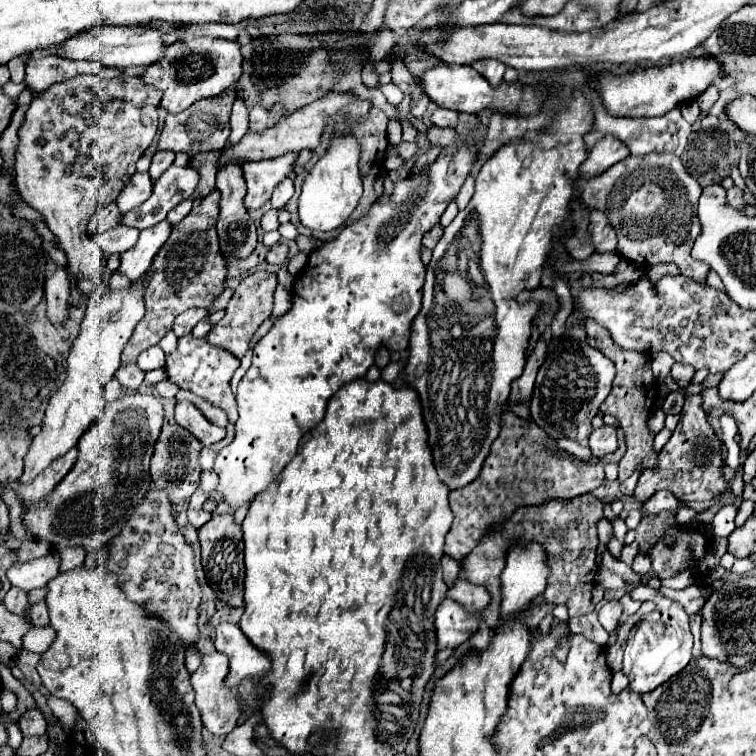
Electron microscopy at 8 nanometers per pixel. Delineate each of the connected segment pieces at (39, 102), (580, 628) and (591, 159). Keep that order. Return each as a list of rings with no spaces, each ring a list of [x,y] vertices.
[[[121,71],[121,73],[119,73],[117,77],[113,77],[113,79],[101,79],[101,77],[97,77],[97,75],[75,75],[75,77],[71,77],[71,79],[59,81],[59,83],[55,83],[53,87],[49,87],[49,89],[37,93],[37,95],[33,97],[33,101],[31,101],[27,113],[25,113],[25,119],[23,119],[21,127],[19,127],[19,145],[17,145],[17,151],[15,151],[15,173],[17,173],[17,175],[15,175],[15,185],[17,185],[17,189],[21,191],[23,199],[25,199],[33,209],[37,209],[37,211],[45,217],[47,227],[49,227],[51,233],[61,241],[63,251],[65,251],[67,257],[69,257],[67,271],[71,271],[77,281],[79,281],[79,279],[93,279],[97,273],[103,273],[103,271],[105,271],[103,265],[101,265],[101,249],[99,249],[99,245],[93,243],[93,241],[89,239],[89,235],[87,235],[87,223],[89,223],[89,219],[91,219],[97,211],[101,211],[105,205],[113,203],[113,201],[117,199],[117,195],[123,191],[123,187],[129,183],[129,179],[133,177],[137,159],[145,153],[145,149],[151,145],[153,137],[157,135],[157,127],[159,127],[159,113],[157,113],[157,111],[159,111],[159,105],[161,105],[161,91],[157,91],[157,89],[153,89],[151,85],[143,83],[143,79],[141,79],[139,75],[131,75],[131,73],[127,73],[127,71]]]
[[[589,613],[589,615],[581,615],[581,617],[573,617],[567,621],[571,633],[579,633],[585,635],[589,641],[607,647],[609,643],[609,633],[599,625],[597,621],[597,613]]]
[[[603,137],[595,143],[595,147],[589,151],[587,159],[579,167],[581,177],[597,177],[605,173],[611,165],[619,163],[629,155],[629,149],[619,141],[611,137]]]

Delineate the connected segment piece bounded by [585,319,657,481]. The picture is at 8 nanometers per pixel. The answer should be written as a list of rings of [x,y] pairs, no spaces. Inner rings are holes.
[[[589,319],[589,323],[585,323],[585,329],[587,329],[589,341],[593,343],[593,347],[597,347],[603,355],[607,355],[617,367],[617,375],[613,379],[611,393],[603,401],[601,413],[609,413],[609,415],[617,417],[625,431],[627,451],[625,451],[623,459],[619,461],[619,481],[625,481],[637,467],[653,469],[657,465],[657,453],[653,451],[653,435],[649,433],[649,427],[647,427],[647,417],[655,405],[655,395],[657,395],[655,383],[653,383],[653,373],[651,373],[651,359],[647,355],[639,355],[637,351],[621,349],[603,327],[597,327],[597,323],[593,323],[593,319]]]

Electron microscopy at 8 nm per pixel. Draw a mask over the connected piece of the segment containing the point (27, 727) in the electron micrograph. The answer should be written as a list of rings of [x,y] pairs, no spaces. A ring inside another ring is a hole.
[[[29,709],[19,717],[19,727],[23,735],[43,735],[47,731],[47,719],[41,709]]]

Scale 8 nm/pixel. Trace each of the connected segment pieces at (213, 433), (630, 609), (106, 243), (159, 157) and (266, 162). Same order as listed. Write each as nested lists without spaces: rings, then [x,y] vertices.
[[[179,401],[175,407],[175,421],[191,431],[203,445],[213,445],[221,441],[227,435],[225,427],[217,427],[211,423],[193,403],[189,401]]]
[[[625,594],[625,597],[620,599],[620,603],[623,606],[623,612],[618,624],[618,628],[623,624],[623,622],[628,619],[633,613],[635,613],[639,609],[639,605],[641,605],[640,601],[633,601],[629,594]]]
[[[119,225],[119,227],[113,227],[109,231],[105,231],[101,237],[99,237],[99,243],[103,243],[103,251],[105,255],[115,255],[115,253],[125,253],[127,249],[131,249],[137,239],[139,239],[139,233],[135,227],[127,227],[127,225]]]
[[[157,151],[153,155],[153,161],[151,161],[151,167],[149,167],[149,175],[151,175],[151,181],[155,183],[157,177],[161,177],[165,173],[165,169],[169,165],[173,165],[173,157],[175,153],[173,151]]]
[[[289,151],[275,159],[261,159],[261,161],[245,161],[243,163],[243,175],[247,181],[247,195],[245,195],[245,207],[261,209],[273,195],[273,189],[279,181],[289,177],[289,173],[295,169],[299,153]]]

